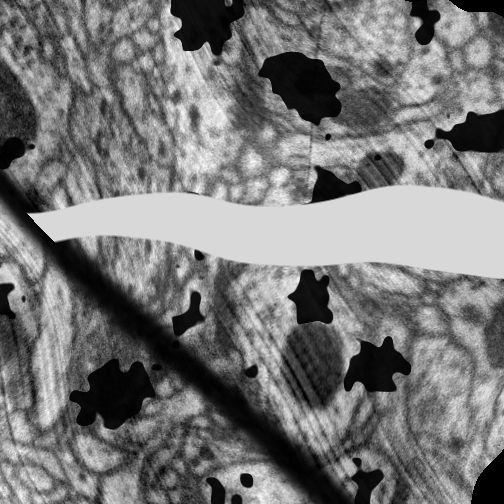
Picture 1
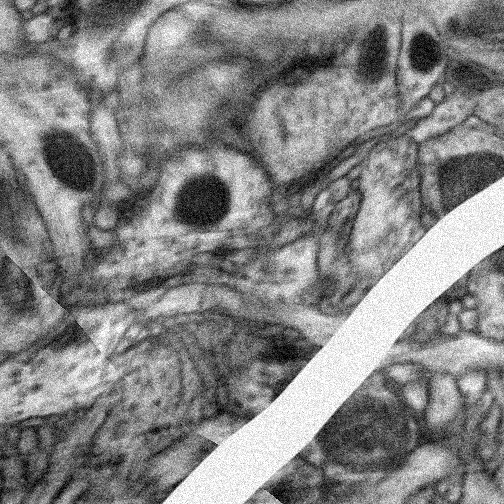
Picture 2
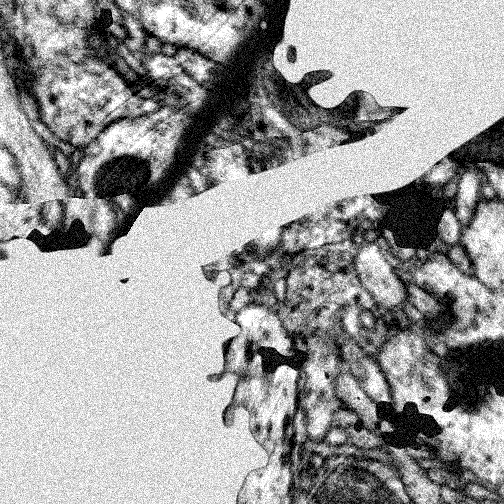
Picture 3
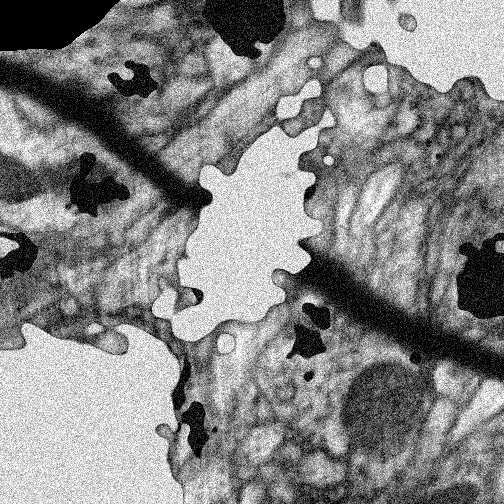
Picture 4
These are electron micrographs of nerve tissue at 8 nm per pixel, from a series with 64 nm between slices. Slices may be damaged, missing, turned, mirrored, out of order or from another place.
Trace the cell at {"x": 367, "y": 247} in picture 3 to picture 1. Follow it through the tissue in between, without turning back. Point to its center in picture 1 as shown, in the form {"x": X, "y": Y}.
{"x": 82, "y": 189}

